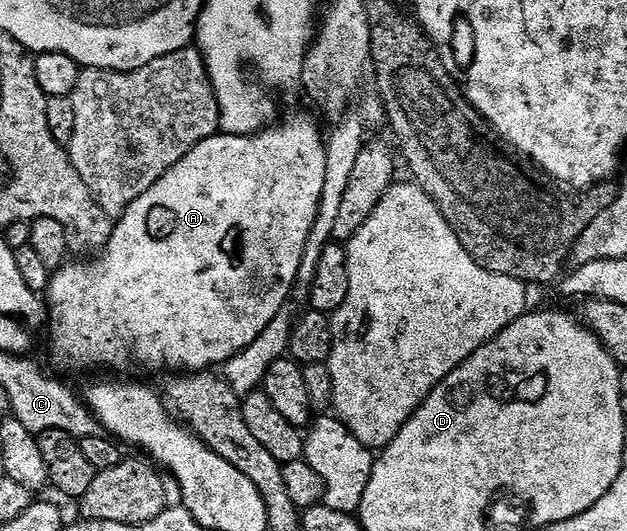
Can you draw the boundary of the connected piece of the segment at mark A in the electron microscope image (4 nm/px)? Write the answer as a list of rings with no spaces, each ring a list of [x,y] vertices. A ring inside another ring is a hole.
[[[296,114],[293,118],[288,118],[284,123],[282,122],[269,126],[267,130],[262,130],[259,134],[218,132],[213,138],[202,140],[187,156],[178,160],[178,164],[174,164],[174,168],[170,168],[170,172],[166,172],[166,176],[162,176],[162,180],[158,180],[158,184],[154,184],[154,188],[150,188],[145,194],[138,196],[138,200],[134,200],[134,204],[130,204],[130,208],[124,210],[124,213],[120,215],[118,221],[112,227],[112,236],[108,245],[103,247],[99,256],[96,256],[101,256],[101,258],[96,258],[93,262],[75,262],[75,260],[72,260],[53,273],[52,284],[46,291],[46,310],[50,315],[50,330],[52,326],[52,362],[54,365],[61,366],[64,370],[96,370],[99,366],[109,366],[112,370],[124,370],[131,362],[141,362],[148,370],[168,369],[172,370],[168,372],[199,372],[201,370],[212,370],[225,362],[229,362],[234,355],[241,354],[247,346],[254,344],[254,340],[258,340],[258,336],[262,336],[266,324],[270,324],[270,320],[274,320],[274,316],[278,316],[278,312],[285,309],[287,302],[284,301],[291,296],[292,286],[297,285],[296,277],[306,248],[306,236],[310,236],[310,228],[314,228],[314,220],[318,216],[318,204],[322,200],[322,186],[326,184],[328,148],[325,135],[323,133],[320,135],[319,124],[308,114]]]

